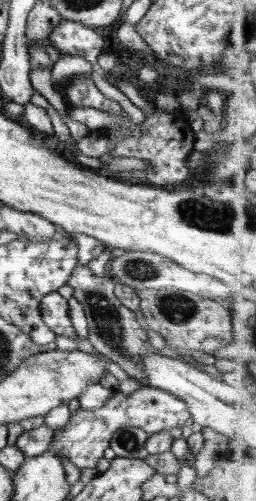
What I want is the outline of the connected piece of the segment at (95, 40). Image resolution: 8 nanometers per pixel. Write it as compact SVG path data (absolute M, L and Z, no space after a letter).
M62 20L48 37L52 49L58 49L60 55L74 55L86 59L90 65L96 63L98 55L103 53L106 41L98 35L97 29L81 24Z

